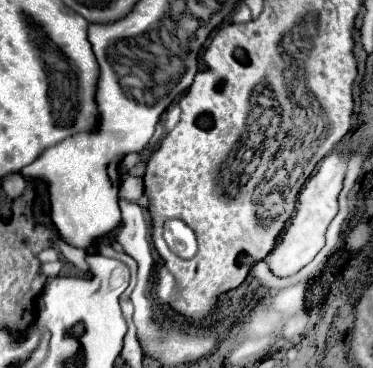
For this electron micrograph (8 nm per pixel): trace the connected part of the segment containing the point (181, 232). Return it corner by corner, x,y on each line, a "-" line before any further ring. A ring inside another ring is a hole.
168,220
164,224
164,240
180,258
192,258
196,254
196,236
182,220

